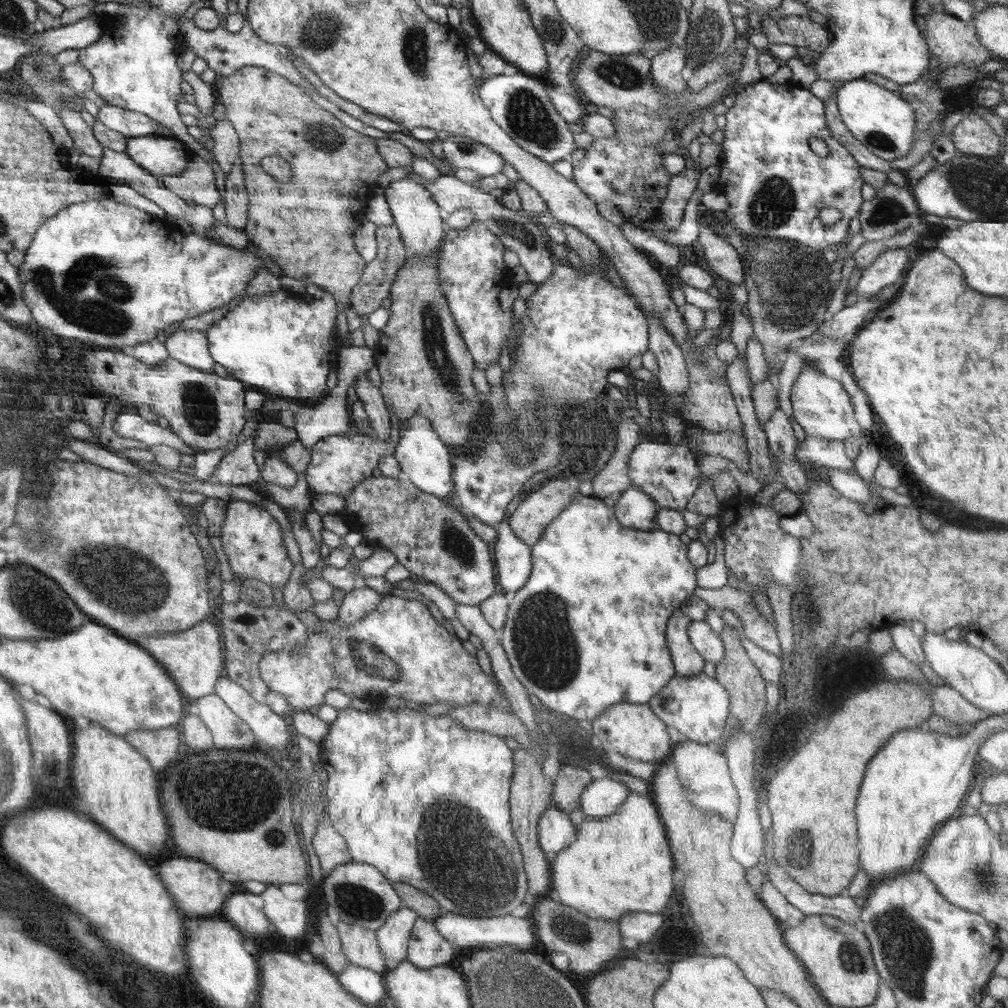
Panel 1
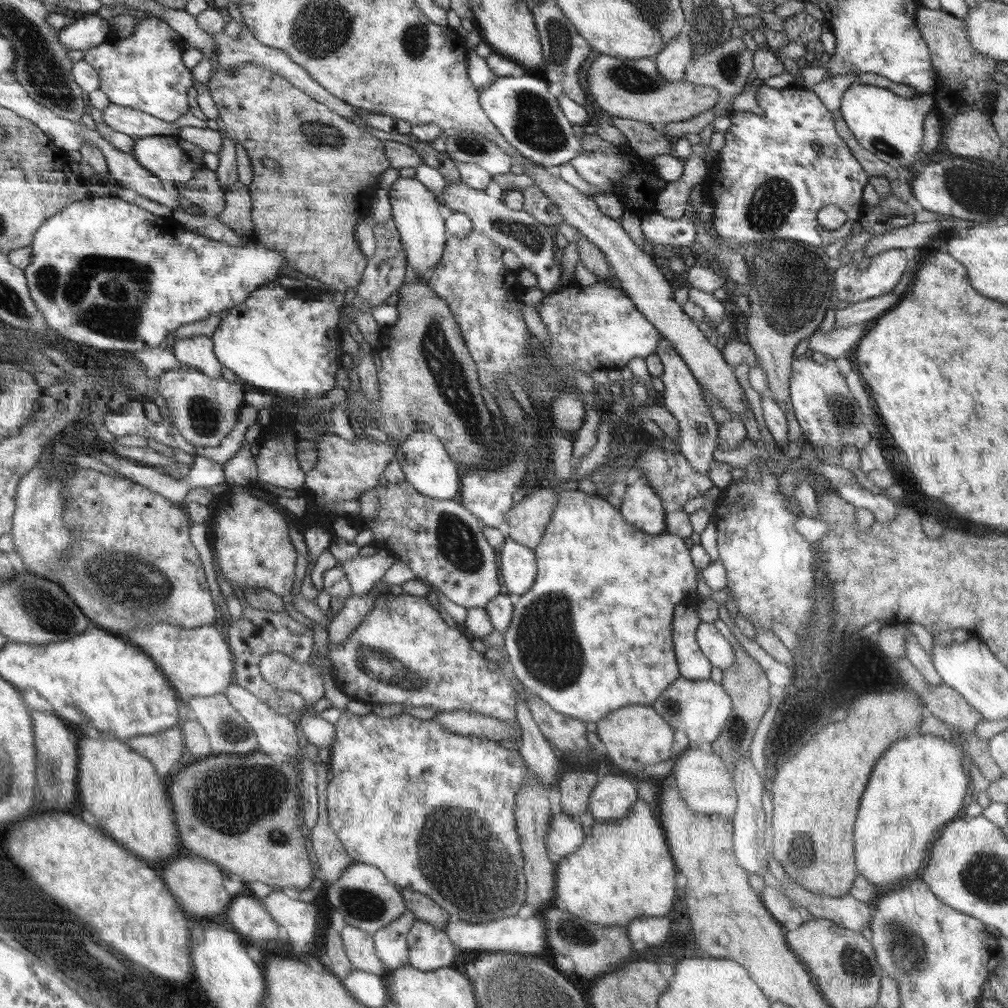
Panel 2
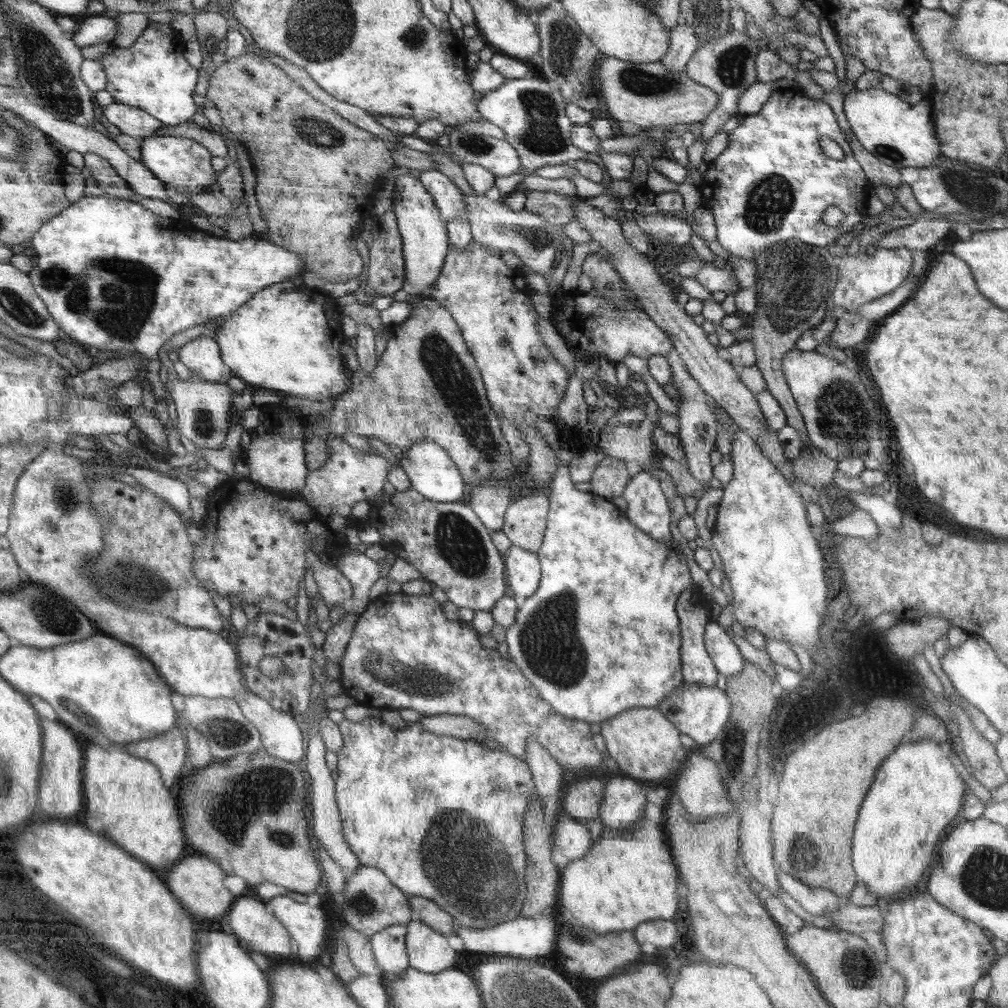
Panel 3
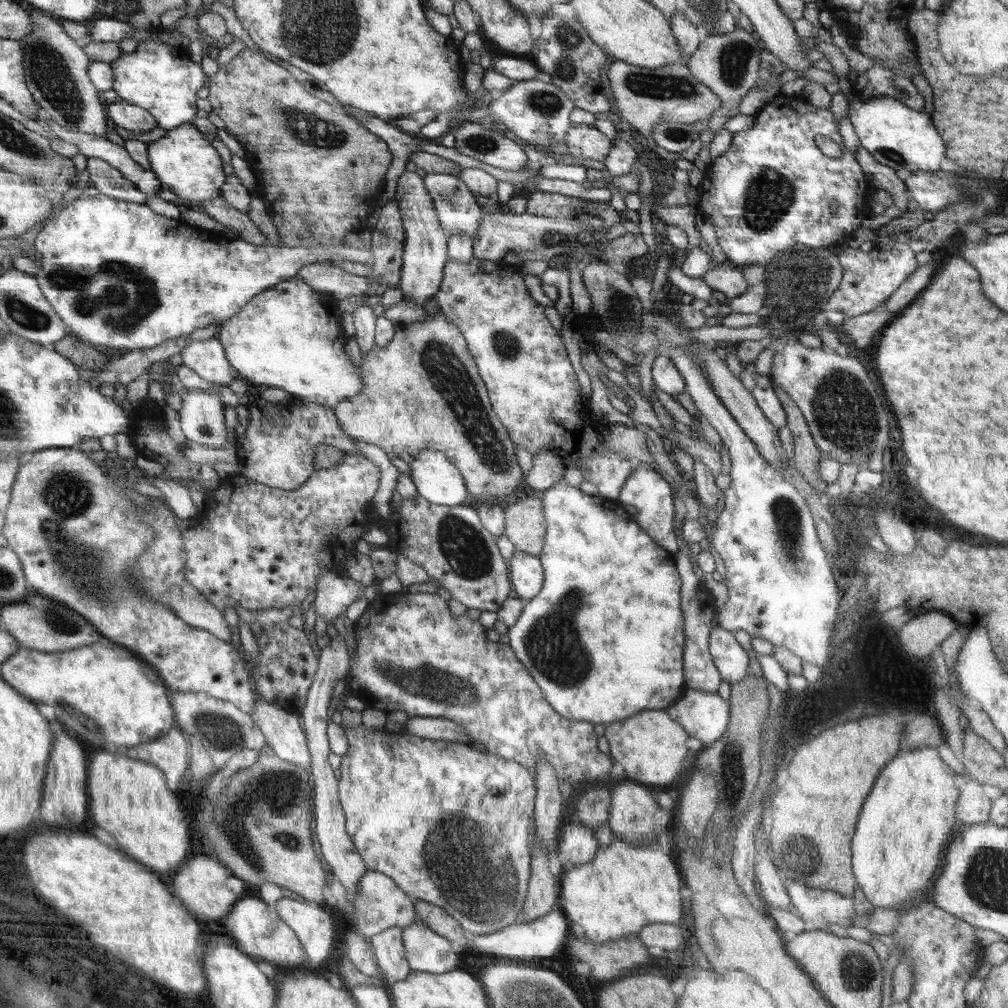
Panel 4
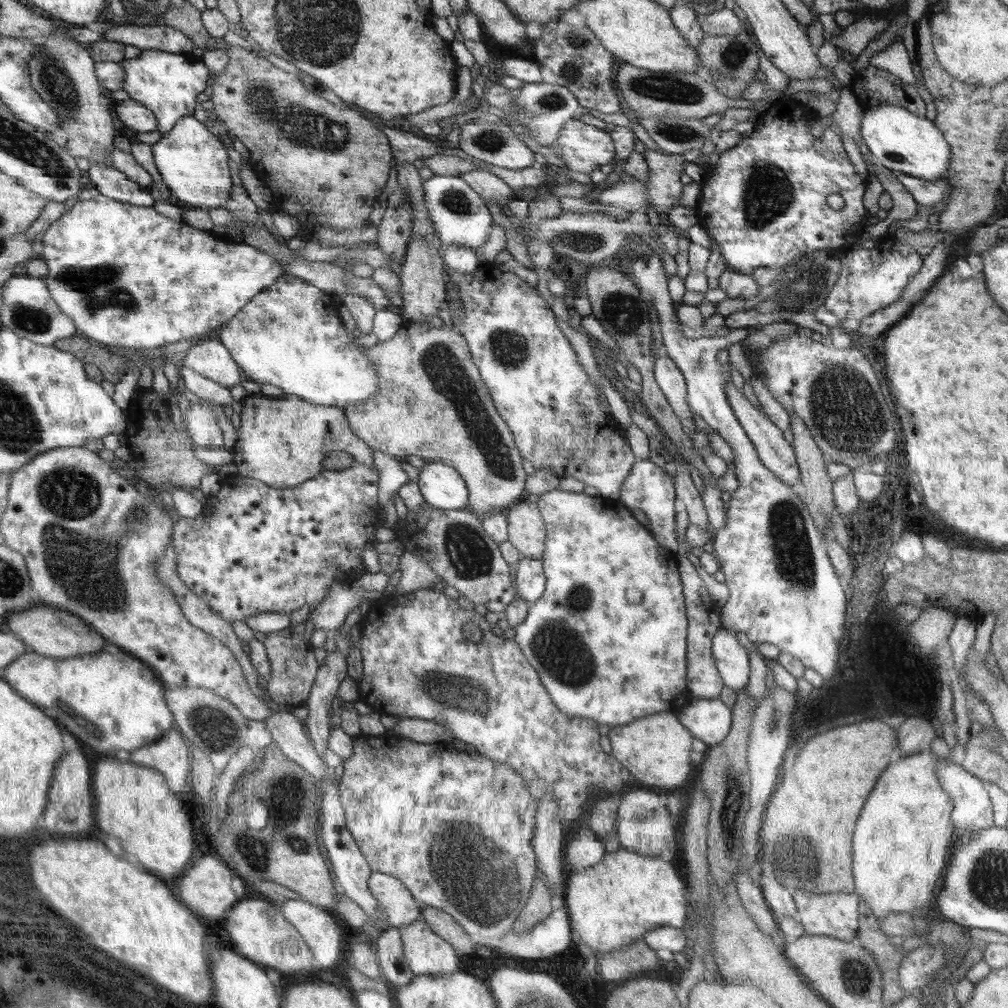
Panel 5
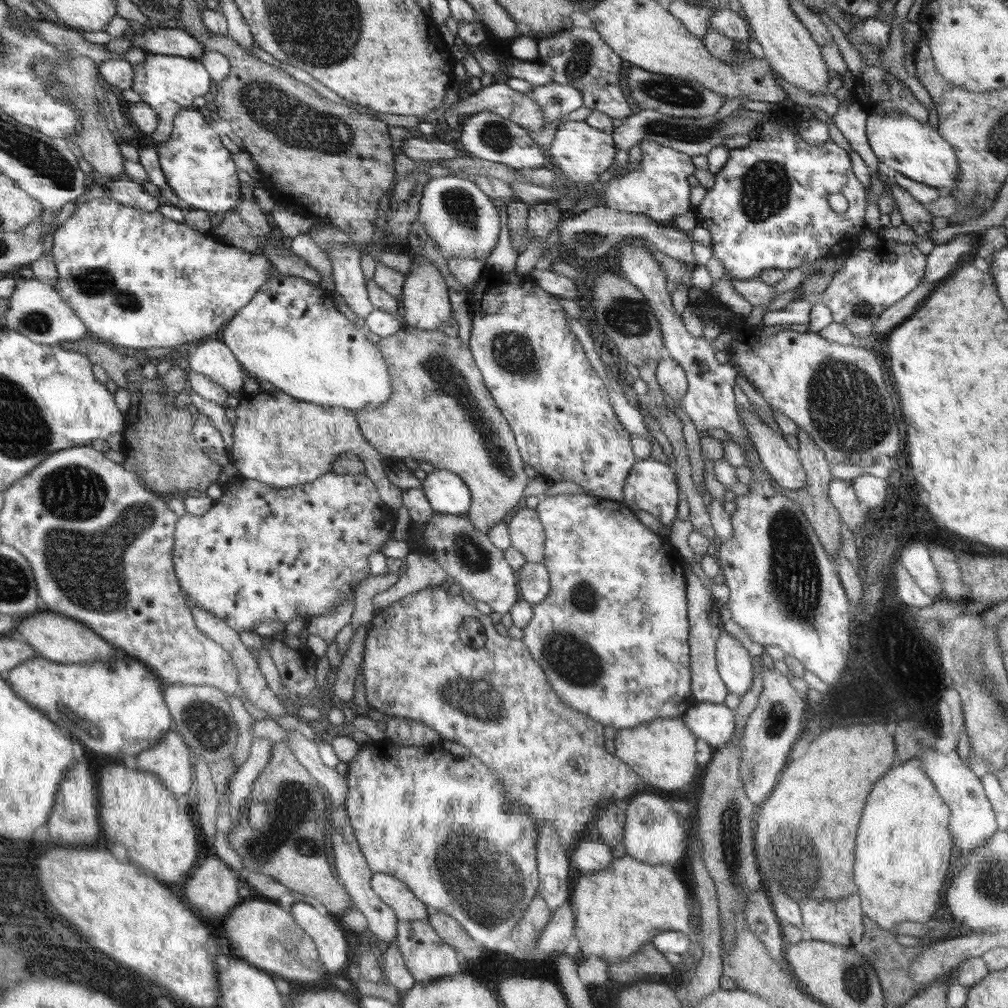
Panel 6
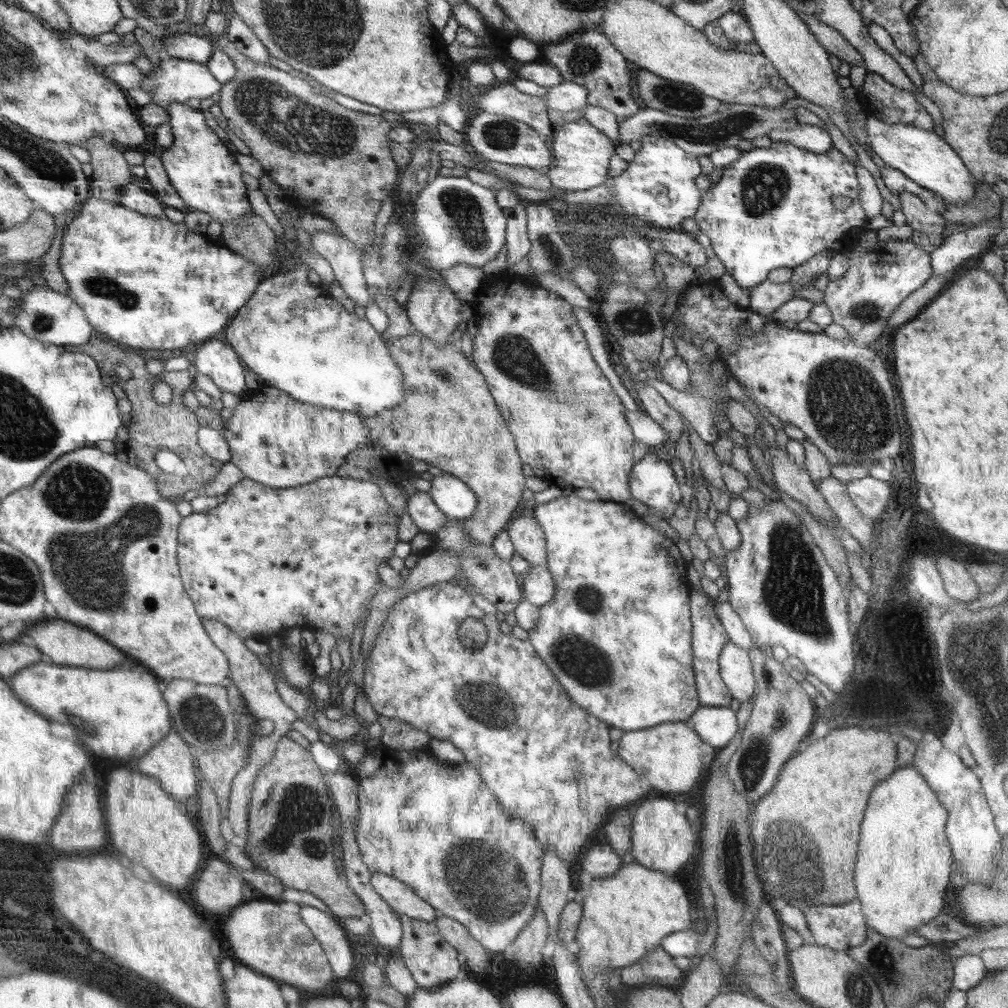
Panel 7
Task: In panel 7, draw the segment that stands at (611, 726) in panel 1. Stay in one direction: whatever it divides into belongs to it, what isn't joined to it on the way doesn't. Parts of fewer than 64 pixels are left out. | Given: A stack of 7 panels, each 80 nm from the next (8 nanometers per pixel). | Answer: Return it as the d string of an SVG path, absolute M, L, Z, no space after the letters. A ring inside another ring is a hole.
M669 722L642 730L624 731L618 740L618 752L626 764L649 781L653 791L684 792L692 790L702 776L702 743L703 740L685 722Z

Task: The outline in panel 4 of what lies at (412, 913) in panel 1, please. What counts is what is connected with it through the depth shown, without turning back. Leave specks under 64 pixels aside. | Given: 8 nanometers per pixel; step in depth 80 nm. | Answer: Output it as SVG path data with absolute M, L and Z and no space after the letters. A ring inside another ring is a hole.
M390 928L379 932L370 938L374 947L375 959L382 977L389 985L404 980L412 972L408 953L404 945L404 931L402 928Z

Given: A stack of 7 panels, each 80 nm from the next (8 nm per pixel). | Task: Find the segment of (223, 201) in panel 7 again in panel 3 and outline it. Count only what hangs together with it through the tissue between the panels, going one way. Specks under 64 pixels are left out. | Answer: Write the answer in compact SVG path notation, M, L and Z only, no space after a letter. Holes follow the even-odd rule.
M157 136L141 138L141 161L164 184L174 184L182 194L200 194L216 180L216 172L210 164L210 152L202 144L185 137Z

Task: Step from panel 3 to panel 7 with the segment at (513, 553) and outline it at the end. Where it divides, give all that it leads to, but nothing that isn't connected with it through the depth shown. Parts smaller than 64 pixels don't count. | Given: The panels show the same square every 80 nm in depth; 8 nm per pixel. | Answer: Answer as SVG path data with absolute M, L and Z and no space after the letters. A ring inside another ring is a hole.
M530 566L529 570L521 575L528 602L541 607L554 600L554 595L557 594L556 580L546 566Z

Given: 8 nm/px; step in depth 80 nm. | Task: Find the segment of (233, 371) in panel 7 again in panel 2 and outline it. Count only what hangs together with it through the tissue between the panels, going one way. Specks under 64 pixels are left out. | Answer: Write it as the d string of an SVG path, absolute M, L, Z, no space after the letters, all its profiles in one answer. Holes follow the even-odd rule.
M210 336L180 338L174 342L172 350L182 365L206 373L210 378L222 378L221 361L214 353L214 342Z

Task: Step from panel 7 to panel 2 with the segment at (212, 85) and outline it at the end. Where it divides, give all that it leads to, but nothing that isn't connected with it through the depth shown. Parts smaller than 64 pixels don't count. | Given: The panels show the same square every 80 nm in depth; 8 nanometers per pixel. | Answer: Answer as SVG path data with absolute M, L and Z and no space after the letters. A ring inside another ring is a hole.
M152 15L138 19L134 25L134 32L128 38L120 38L112 33L98 46L86 50L83 59L98 72L99 89L108 96L111 103L140 110L166 122L177 122L182 114L190 112L186 88L193 85L192 72L182 64L184 46L180 46L178 42L180 42L178 32L159 15Z

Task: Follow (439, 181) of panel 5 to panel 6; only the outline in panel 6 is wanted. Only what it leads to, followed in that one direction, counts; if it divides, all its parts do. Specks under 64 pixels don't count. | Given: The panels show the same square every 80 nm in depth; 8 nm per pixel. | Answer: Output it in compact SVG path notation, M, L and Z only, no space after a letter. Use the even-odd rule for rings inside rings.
M447 175L433 178L424 185L417 221L438 244L446 260L450 257L470 257L485 261L496 246L500 232L498 208L490 199L467 177Z

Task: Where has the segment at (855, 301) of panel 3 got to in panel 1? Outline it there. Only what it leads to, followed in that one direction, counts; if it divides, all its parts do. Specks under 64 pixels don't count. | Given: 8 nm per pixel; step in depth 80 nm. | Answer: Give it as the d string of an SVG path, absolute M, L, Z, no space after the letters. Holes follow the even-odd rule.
M896 249L883 252L871 265L863 269L860 280L854 290L847 294L856 294L859 300L877 294L885 286L894 284L908 266L908 252Z

